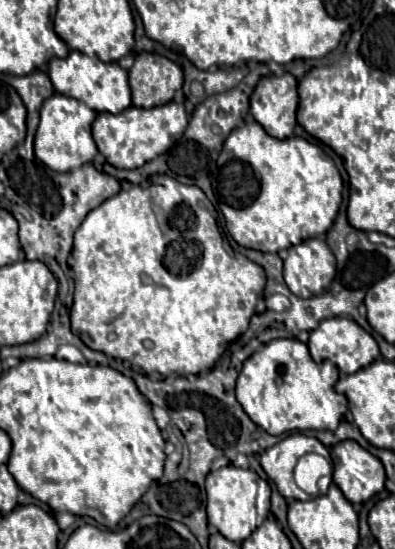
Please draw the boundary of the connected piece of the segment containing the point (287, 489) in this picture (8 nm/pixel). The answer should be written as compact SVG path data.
M302 433L288 435L281 442L277 442L275 446L267 448L265 452L261 452L261 456L259 456L265 474L275 482L277 490L287 500L291 500L291 498L293 500L307 500L307 498L311 498L293 480L293 470L295 470L297 460L301 456L309 454L309 452L321 454L327 460L331 458L329 450L317 438Z

